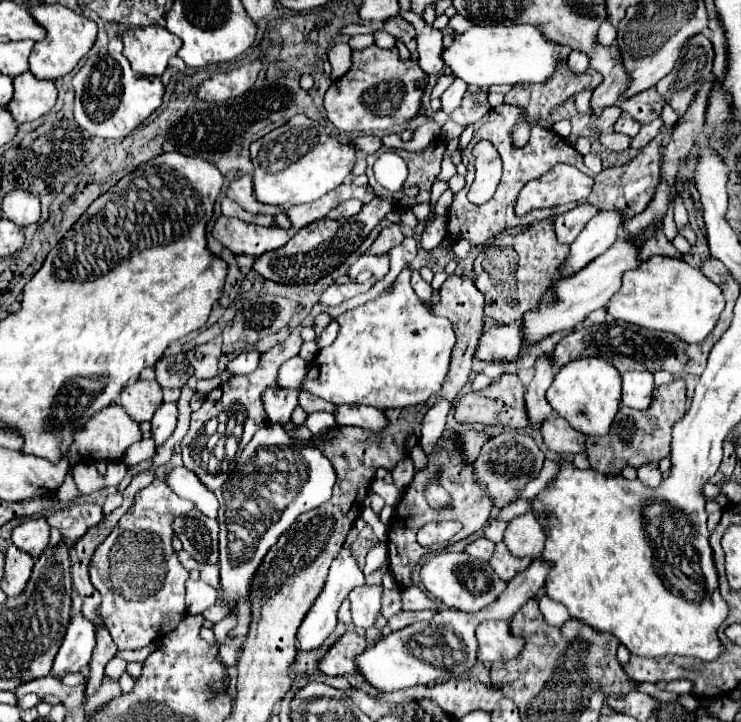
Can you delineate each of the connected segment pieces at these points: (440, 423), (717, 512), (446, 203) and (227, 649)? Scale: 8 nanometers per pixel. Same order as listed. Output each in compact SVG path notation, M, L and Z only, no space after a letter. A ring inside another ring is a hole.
M440 401L440 403L436 403L436 405L424 415L420 447L422 447L422 451L424 451L426 455L430 455L430 453L434 451L434 443L442 437L448 411L450 411L450 403L448 403L448 401Z
M708 501L706 511L708 511L708 531L714 531L716 523L718 523L718 521L720 521L720 517L722 517L724 507L722 507L720 503L716 503L716 501Z
M445 191L435 204L435 215L446 215L453 201L453 193Z
M226 637L226 641L218 649L218 657L226 667L234 667L236 659L240 655L240 639L238 637Z

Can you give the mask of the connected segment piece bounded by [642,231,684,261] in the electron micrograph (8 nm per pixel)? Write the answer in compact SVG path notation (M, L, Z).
M658 231L658 235L654 239L648 239L644 245L642 245L642 261L650 259L652 255L666 255L666 257L676 257L676 259L682 259L684 255L672 245L672 241L666 239L666 235L662 231Z

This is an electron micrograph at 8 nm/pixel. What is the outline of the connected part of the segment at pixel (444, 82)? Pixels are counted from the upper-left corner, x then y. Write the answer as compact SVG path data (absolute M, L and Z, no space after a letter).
M450 73L450 75L444 75L444 77L440 77L438 79L438 83L436 83L436 87L432 89L432 99L436 99L436 97L440 97L450 85L452 85L452 81L454 81L454 73Z

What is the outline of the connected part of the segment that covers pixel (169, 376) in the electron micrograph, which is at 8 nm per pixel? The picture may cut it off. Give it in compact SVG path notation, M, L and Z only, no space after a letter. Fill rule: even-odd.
M184 353L162 357L154 369L156 369L156 381L164 389L166 387L168 389L182 389L186 385L186 381L190 379L190 375L194 375L194 369L188 363L188 359L184 357Z

